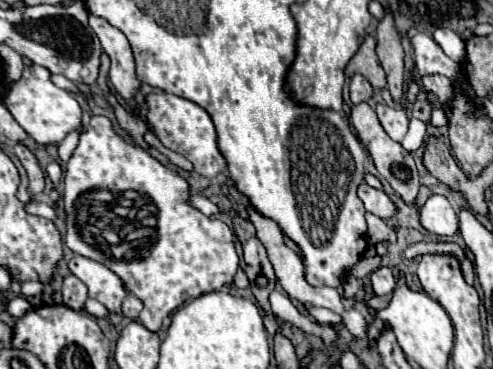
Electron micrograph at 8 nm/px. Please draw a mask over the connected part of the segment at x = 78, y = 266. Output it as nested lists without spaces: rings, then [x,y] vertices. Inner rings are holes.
[[[75,255],[69,261],[69,271],[87,285],[91,299],[97,299],[99,303],[103,303],[109,313],[123,315],[121,305],[129,293],[127,293],[123,281],[119,281],[119,277],[115,277],[115,273],[111,273],[111,269],[107,269],[105,265],[99,265],[97,261],[91,261],[87,257]]]

